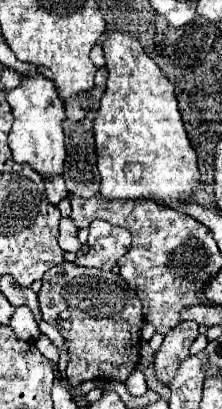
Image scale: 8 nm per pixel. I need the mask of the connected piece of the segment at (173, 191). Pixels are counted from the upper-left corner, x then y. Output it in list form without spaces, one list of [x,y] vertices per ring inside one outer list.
[[[106,28],[106,38],[102,42],[102,50],[106,52],[108,82],[106,82],[106,90],[100,100],[98,114],[94,118],[100,194],[110,200],[114,200],[114,198],[122,198],[122,200],[138,200],[138,198],[190,200],[192,192],[198,186],[198,178],[200,178],[198,162],[196,162],[198,158],[186,136],[172,82],[162,74],[158,64],[144,52],[142,44],[126,32]]]

